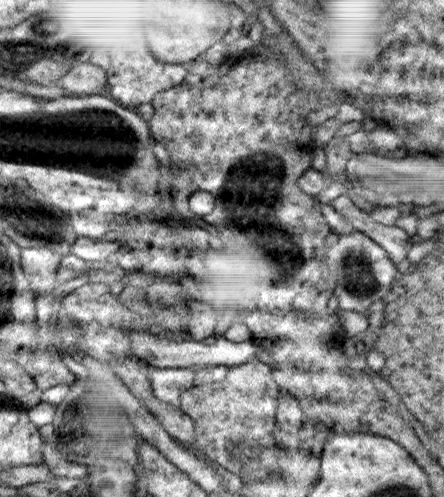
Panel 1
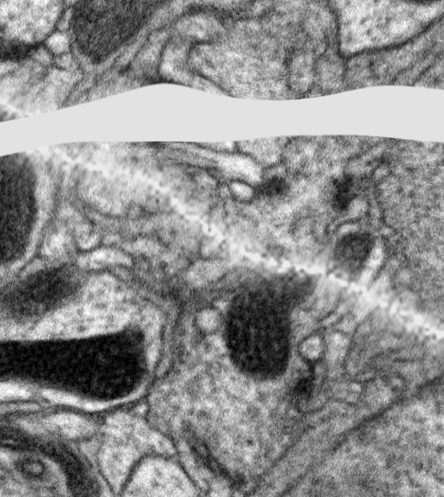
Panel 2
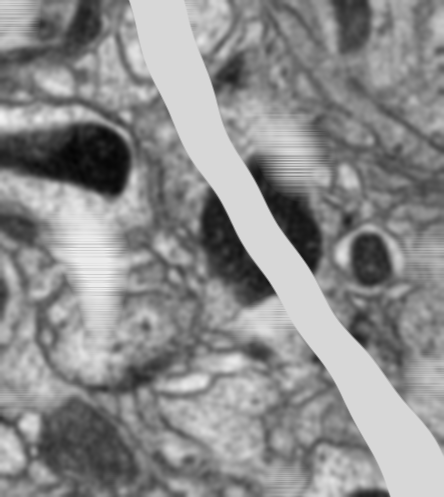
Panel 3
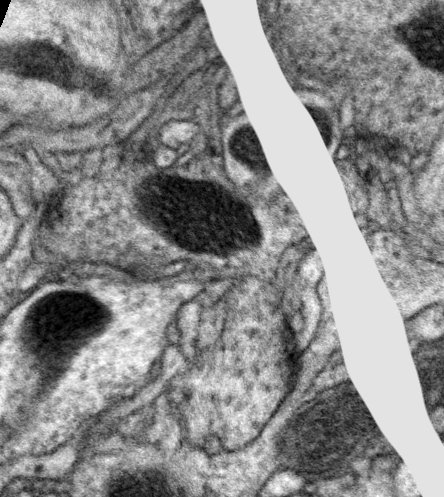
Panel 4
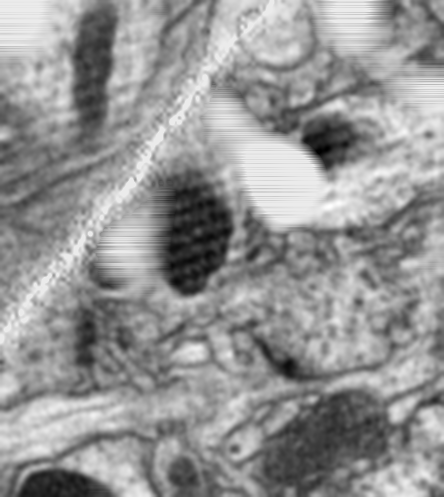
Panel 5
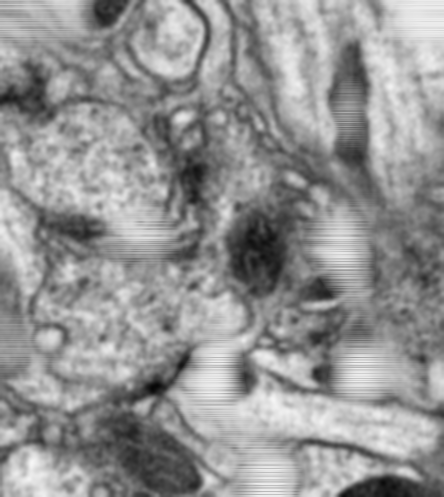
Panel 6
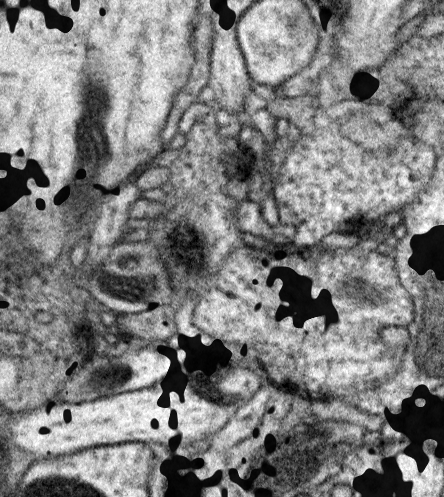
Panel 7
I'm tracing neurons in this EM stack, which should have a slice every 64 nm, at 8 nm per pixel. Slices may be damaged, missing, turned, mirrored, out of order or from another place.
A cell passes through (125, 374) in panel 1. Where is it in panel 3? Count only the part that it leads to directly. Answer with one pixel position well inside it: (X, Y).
(128, 414)

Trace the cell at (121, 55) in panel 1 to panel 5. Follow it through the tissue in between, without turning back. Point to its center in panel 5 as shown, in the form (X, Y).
(321, 64)

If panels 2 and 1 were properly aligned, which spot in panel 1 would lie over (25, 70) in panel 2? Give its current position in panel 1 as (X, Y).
(15, 384)

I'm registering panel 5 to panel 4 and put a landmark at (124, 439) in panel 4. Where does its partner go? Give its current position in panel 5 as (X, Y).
(425, 237)

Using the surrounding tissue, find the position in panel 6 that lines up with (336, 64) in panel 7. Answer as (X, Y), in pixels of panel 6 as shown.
(107, 64)

